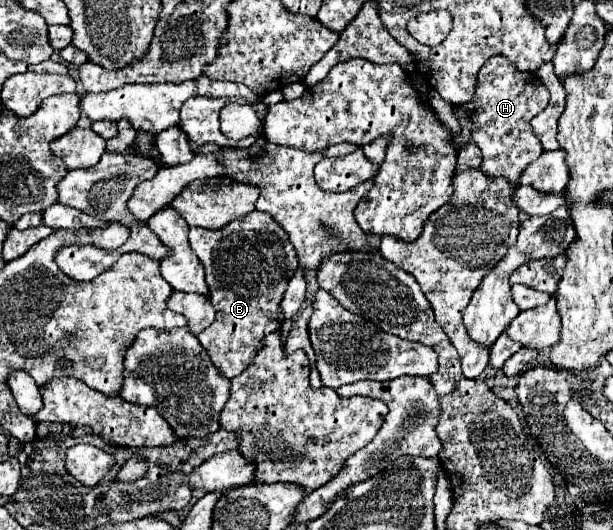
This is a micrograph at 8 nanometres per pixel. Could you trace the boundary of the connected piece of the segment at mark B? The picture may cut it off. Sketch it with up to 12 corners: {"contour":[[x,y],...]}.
{"contour":[[268,213],[190,227],[218,373],[248,367],[298,269]]}

